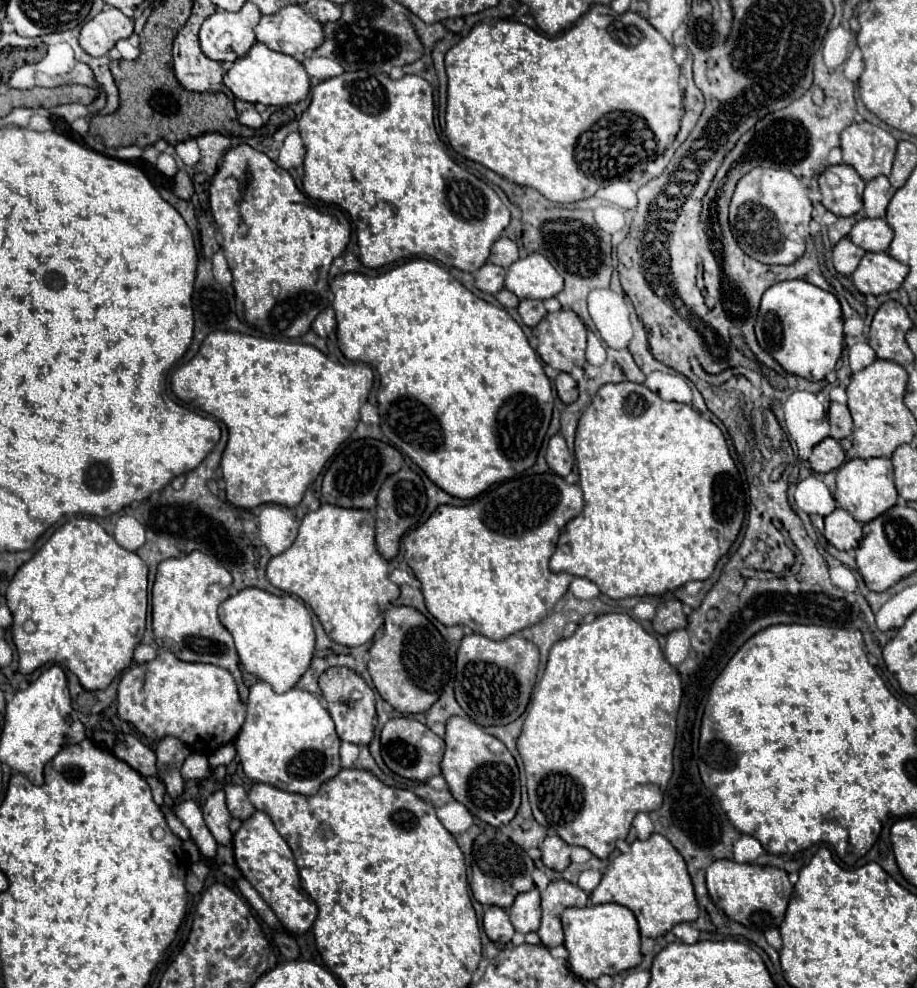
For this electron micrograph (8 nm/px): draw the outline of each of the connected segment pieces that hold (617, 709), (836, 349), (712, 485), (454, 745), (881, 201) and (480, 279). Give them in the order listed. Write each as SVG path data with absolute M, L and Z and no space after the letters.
M601 614L597 616L593 622L585 622L579 624L579 628L575 630L573 636L563 638L559 642L555 642L551 646L549 652L549 660L543 672L541 682L533 688L533 706L529 704L529 714L523 722L523 732L519 736L517 742L517 750L523 758L523 764L527 766L527 790L529 790L529 804L533 810L535 820L545 826L545 828L553 828L567 844L571 846L583 846L587 848L591 854L595 854L597 858L605 860L615 848L617 848L617 840L625 840L631 828L633 818L639 812L651 812L657 810L663 802L663 794L667 788L667 782L671 778L673 772L673 749L675 746L675 718L677 718L677 710L679 710L679 702L681 702L681 678L677 674L677 670L665 660L659 642L655 636L647 634L633 618L629 618L627 614Z
M805 280L773 284L761 298L755 334L759 346L769 352L789 374L807 380L823 380L835 368L843 350L841 304L831 292L825 292Z
M619 382L619 384L605 384L593 402L587 406L587 410L581 414L581 420L577 424L574 442L574 457L581 480L579 486L583 492L585 508L583 512L573 518L565 530L561 532L561 538L557 542L557 550L551 556L549 568L553 572L569 572L573 576L583 576L599 586L603 594L609 598L629 598L629 596L653 596L663 594L669 590L677 590L685 586L691 580L707 580L717 560L729 552L731 544L735 542L743 518L745 518L745 490L739 478L739 472L731 460L727 442L723 432L713 424L701 418L697 410L693 410L689 404L679 402L665 402L657 392L651 392L647 386L637 382Z
M451 716L447 720L447 732L445 732L445 752L441 760L441 774L449 784L449 790L453 798L467 806L467 810L499 828L513 820L521 796L519 796L519 770L515 764L515 758L505 748L501 740L487 734L477 722L471 718Z
M877 176L867 182L863 192L863 212L867 218L885 218L887 206L895 194L895 188L885 176Z
M487 262L477 270L475 286L483 292L497 294L499 290L503 290L503 282L505 282L505 268L501 268L501 266Z

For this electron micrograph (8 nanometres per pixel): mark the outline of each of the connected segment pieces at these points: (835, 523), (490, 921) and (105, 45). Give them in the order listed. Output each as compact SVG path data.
M835 508L824 519L823 536L829 544L833 544L837 550L853 550L859 546L863 534L861 524L843 508Z
M491 906L487 908L485 912L485 918L483 918L483 930L487 934L487 938L495 944L509 944L515 930L513 930L513 924L509 920L509 914L503 910L503 908L497 908L497 906Z
M105 6L95 18L91 18L79 34L79 46L89 56L105 56L119 40L133 34L133 20L121 10Z

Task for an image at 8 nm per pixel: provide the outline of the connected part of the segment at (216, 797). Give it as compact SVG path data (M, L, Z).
M215 792L207 798L207 802L203 804L203 818L209 832L215 836L217 844L231 846L231 840L233 840L229 830L231 814L225 806L225 792Z

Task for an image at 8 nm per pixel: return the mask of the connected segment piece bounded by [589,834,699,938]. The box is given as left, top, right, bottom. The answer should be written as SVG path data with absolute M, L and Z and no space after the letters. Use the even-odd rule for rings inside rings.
M651 834L647 840L635 840L627 854L619 854L603 874L599 886L591 892L593 904L615 902L629 908L645 938L659 938L675 924L693 922L699 916L695 892L683 856L661 834Z

